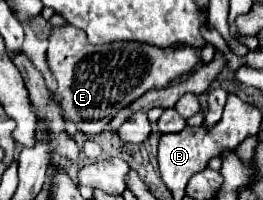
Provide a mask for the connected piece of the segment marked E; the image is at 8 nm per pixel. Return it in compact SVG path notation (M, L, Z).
M72 24L56 26L48 46L48 66L58 82L58 94L64 114L86 136L100 134L106 124L152 88L164 88L172 80L188 74L200 62L200 48L192 46L148 46L146 42L110 42L92 46L84 30Z

